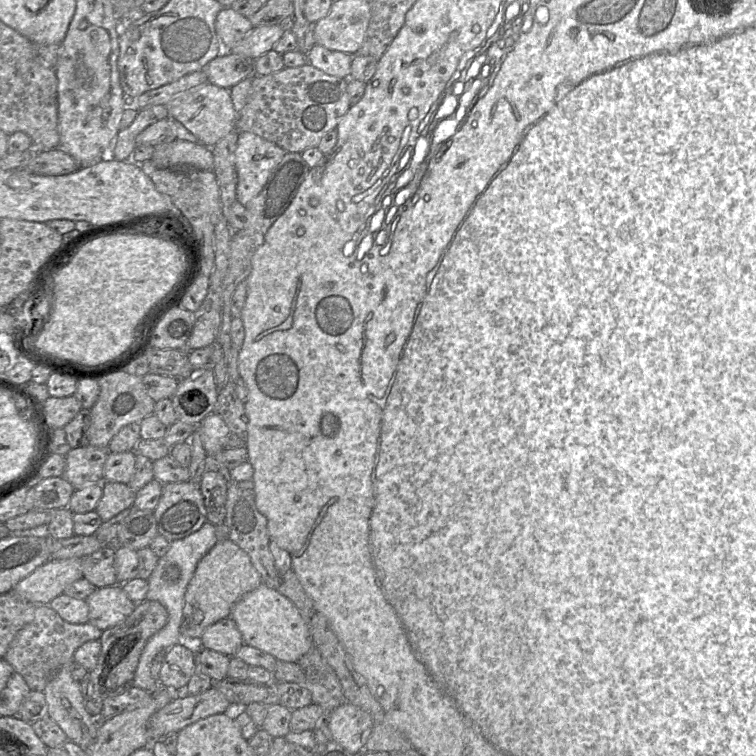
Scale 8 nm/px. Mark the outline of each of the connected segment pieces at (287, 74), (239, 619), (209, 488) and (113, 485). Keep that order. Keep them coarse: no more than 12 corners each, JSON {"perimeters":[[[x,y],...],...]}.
{"perimeters":[[[307,63],[253,75],[239,131],[317,147],[351,107]],[[264,583],[230,617],[244,644],[297,662],[313,648],[297,607]],[[217,469],[199,482],[207,521],[222,525],[227,482]],[[102,482],[95,511],[103,522],[133,506],[128,484]]]}

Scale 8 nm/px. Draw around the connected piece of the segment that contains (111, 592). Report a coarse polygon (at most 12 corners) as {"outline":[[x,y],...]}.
{"outline":[[119,584],[96,588],[85,601],[88,622],[102,631],[137,605]]}

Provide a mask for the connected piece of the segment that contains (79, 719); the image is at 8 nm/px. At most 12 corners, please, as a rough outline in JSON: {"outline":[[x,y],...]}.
{"outline":[[73,663],[43,693],[49,717],[87,749],[99,722],[85,708]]}

